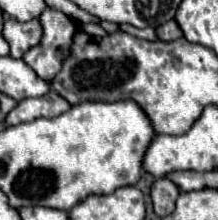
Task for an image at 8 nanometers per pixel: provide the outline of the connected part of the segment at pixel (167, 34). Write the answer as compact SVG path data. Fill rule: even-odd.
M169 21L169 23L165 23L165 25L161 25L161 27L157 29L157 35L159 35L161 41L175 41L175 39L183 37L183 31L181 31L181 27L177 25L177 21Z

